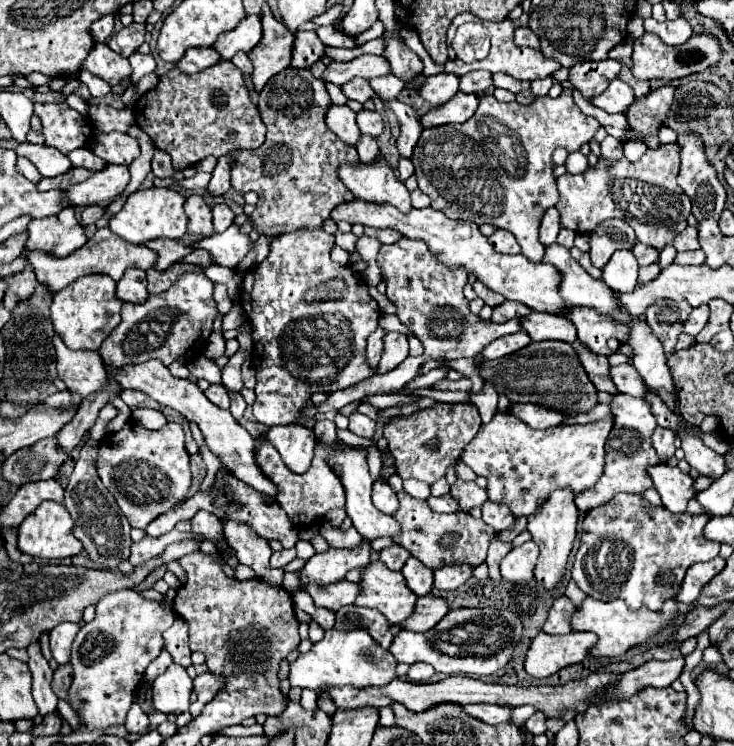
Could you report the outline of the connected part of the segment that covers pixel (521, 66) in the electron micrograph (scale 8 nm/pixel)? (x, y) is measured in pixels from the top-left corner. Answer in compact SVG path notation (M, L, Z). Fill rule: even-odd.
M504 19L502 23L488 23L488 21L486 21L484 27L490 31L492 47L490 47L490 53L488 53L486 59L474 61L474 63L464 63L464 61L460 61L460 59L456 57L454 49L450 47L450 41L452 41L454 33L456 33L456 25L452 23L452 25L448 27L448 53L450 53L450 57L448 57L446 65L444 65L448 73L454 73L454 75L460 75L460 77L462 77L462 75L466 75L466 73L470 73L470 71L474 71L474 69L484 69L484 71L490 71L490 73L506 73L506 75L510 75L510 77L514 77L514 79L528 79L528 81L534 81L534 79L552 77L552 75L562 67L558 61L546 59L546 57L544 57L540 51L536 51L536 49L518 47L518 45L514 43L514 39L512 39L512 35L514 35L514 23L512 23L510 19Z

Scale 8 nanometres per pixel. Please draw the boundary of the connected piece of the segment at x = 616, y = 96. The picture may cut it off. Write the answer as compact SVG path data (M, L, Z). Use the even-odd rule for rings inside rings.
M614 79L610 87L602 95L596 95L590 103L606 113L624 113L634 103L634 93L624 81Z

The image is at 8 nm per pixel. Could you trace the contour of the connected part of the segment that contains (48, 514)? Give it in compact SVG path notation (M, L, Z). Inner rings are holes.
M44 501L32 515L28 515L20 523L20 533L18 533L18 549L22 553L28 553L32 557L42 557L42 559L64 559L64 557L74 557L82 551L82 543L74 537L74 521L70 513L66 511L64 505L58 505L54 501Z

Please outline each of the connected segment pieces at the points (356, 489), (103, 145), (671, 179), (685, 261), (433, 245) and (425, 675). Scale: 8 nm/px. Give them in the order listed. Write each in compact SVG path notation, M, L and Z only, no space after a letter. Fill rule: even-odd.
M334 451L334 455L330 457L330 465L334 467L334 473L338 475L338 479L342 479L344 491L346 491L346 513L352 519L356 531L366 537L366 539L376 539L376 537L392 537L398 533L398 523L394 517L378 511L372 505L370 499L370 491L372 491L372 483L374 479L370 477L368 471L368 463L366 457L360 451Z
M112 131L112 133L100 133L96 137L94 153L110 165L112 163L130 165L140 155L140 147L138 147L138 141L128 133Z
M670 143L660 145L658 149L648 149L634 163L626 157L618 161L600 157L594 167L588 167L580 175L560 175L556 179L560 191L560 201L556 203L556 209L560 211L562 227L576 233L588 233L604 219L618 217L636 231L640 243L662 249L666 243L672 243L680 231L686 229L686 219L692 207L690 199L686 199L686 195L676 183L678 169L678 143Z
M698 249L698 251L684 251L684 253L676 253L674 257L674 263L678 265L702 265L706 259L704 251Z
M352 199L350 203L342 203L340 207L334 207L332 219L348 221L348 223L360 223L364 227L374 229L396 229L406 239L420 239L428 245L430 253L442 261L448 267L466 267L468 273L476 275L478 281L482 281L488 289L504 295L508 301L520 301L526 307L532 307L534 311L544 311L552 315L566 315L570 311L570 305L558 295L558 287L562 283L562 275L558 269L554 269L548 263L530 263L524 255L502 255L496 253L488 239L480 233L476 223L470 221L452 221L442 211L436 211L432 207L426 209L410 209L408 213L398 211L396 207L390 207L388 203L366 203L364 199Z
M414 663L410 665L408 671L408 679L414 683L426 683L432 675L434 675L434 667L430 667L428 663Z

